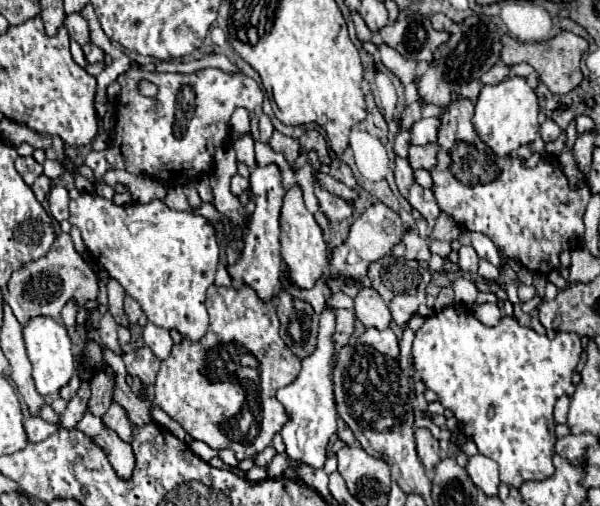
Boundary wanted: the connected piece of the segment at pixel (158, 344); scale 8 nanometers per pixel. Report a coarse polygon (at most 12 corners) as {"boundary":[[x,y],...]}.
{"boundary":[[148,322],[144,342],[160,360],[168,358],[172,338]]}

